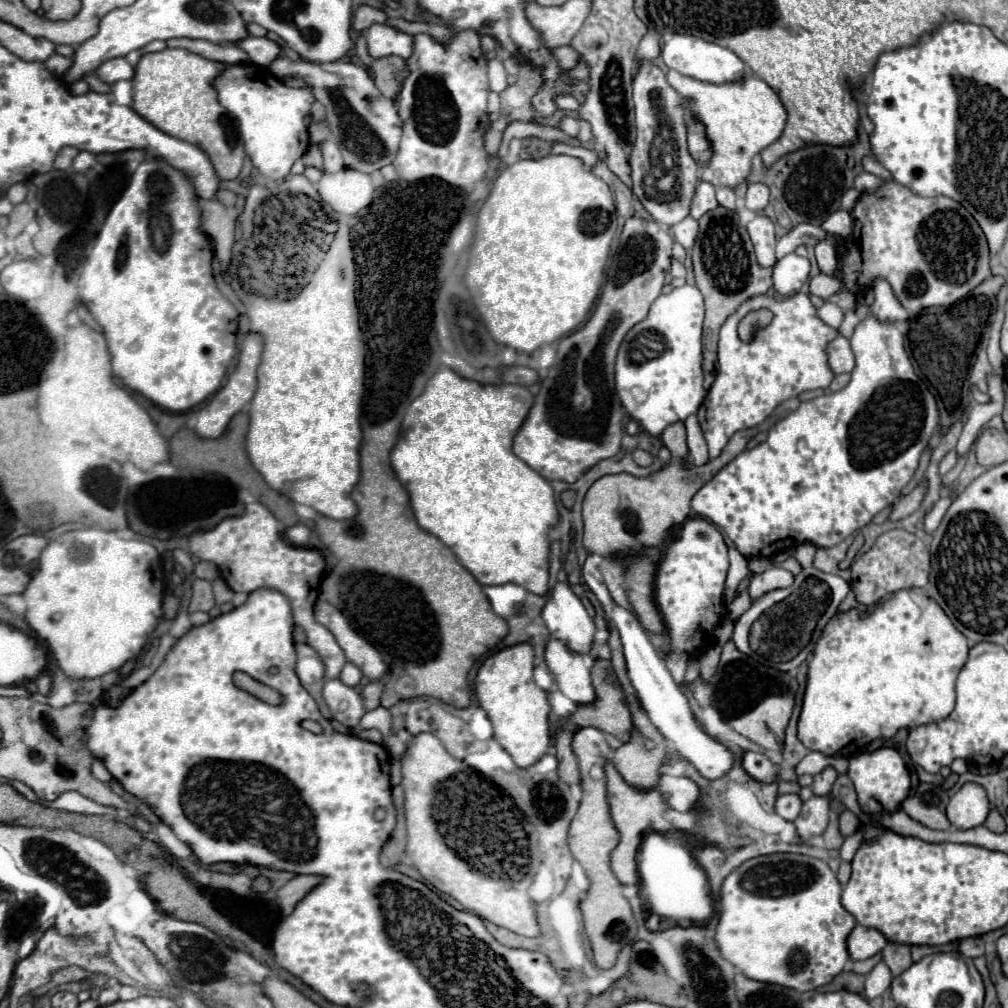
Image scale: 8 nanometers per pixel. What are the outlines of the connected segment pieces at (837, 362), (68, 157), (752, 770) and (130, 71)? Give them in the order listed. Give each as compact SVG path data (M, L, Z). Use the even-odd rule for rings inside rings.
M837 336L831 344L829 344L829 366L835 374L843 374L843 372L853 372L855 368L855 356L853 350L849 346L849 340L845 340L843 336Z
M65 146L65 148L57 154L57 158L55 158L55 168L57 168L57 170L67 170L77 154L79 154L77 148L73 148L73 146Z
M747 750L743 756L743 768L759 782L773 782L777 774L777 764L773 764L763 754L755 754L751 750Z
M113 58L101 64L95 74L107 84L113 84L117 80L131 80L135 76L135 68L127 62L127 58Z

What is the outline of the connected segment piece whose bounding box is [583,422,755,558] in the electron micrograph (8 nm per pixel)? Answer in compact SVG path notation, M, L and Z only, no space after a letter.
M675 422L663 432L665 446L673 452L673 460L659 472L653 472L649 478L635 478L631 474L615 474L599 478L583 500L583 522L585 522L585 536L583 544L589 554L599 554L603 558L619 558L619 556L639 556L641 548L659 546L667 540L669 530L683 524L691 512L691 498L721 470L725 468L735 456L739 456L747 442L755 436L755 428L737 432L725 452L705 464L701 468L681 468L681 460L687 456L687 442L685 442L685 424Z

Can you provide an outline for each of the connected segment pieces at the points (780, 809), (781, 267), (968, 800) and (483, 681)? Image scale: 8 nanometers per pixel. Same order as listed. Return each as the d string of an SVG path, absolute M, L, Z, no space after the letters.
M783 794L777 798L777 804L775 804L775 810L781 818L785 820L795 820L801 812L801 804L803 800L797 796L797 794Z
M787 254L773 266L773 286L783 296L795 294L809 280L809 272L811 262L807 258Z
M965 784L947 804L947 818L955 828L969 830L983 826L989 814L989 800L981 786Z
M517 644L511 648L505 648L497 654L493 654L491 658L487 658L483 662L483 666L477 672L475 678L475 694L479 700L479 706L487 712L493 728L495 728L495 740L511 754L511 758L515 760L515 764L519 768L529 768L533 766L537 760L541 760L551 746L551 734L549 734L549 700L547 700L547 692L541 690L535 680L533 680L533 648L531 644Z

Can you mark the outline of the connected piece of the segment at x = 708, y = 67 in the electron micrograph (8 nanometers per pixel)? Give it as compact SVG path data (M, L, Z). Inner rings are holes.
M675 34L671 40L667 40L663 44L661 56L665 60L665 64L671 70L681 72L683 76L695 78L699 82L711 82L711 84L731 84L731 82L743 82L747 76L747 66L743 64L743 60L731 52L729 48L723 48L719 44L701 40L697 36L685 36L685 34Z

